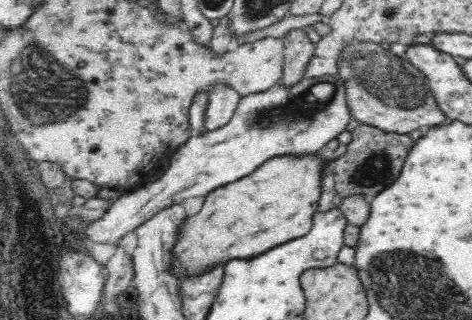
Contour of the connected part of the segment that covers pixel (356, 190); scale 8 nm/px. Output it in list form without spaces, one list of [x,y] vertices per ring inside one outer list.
[[[368,124],[355,128],[352,131],[352,140],[348,143],[347,153],[330,164],[338,200],[352,195],[364,195],[370,203],[378,192],[382,192],[386,186],[394,182],[394,178],[398,178],[410,148],[423,134],[421,129],[408,134],[388,133]]]

